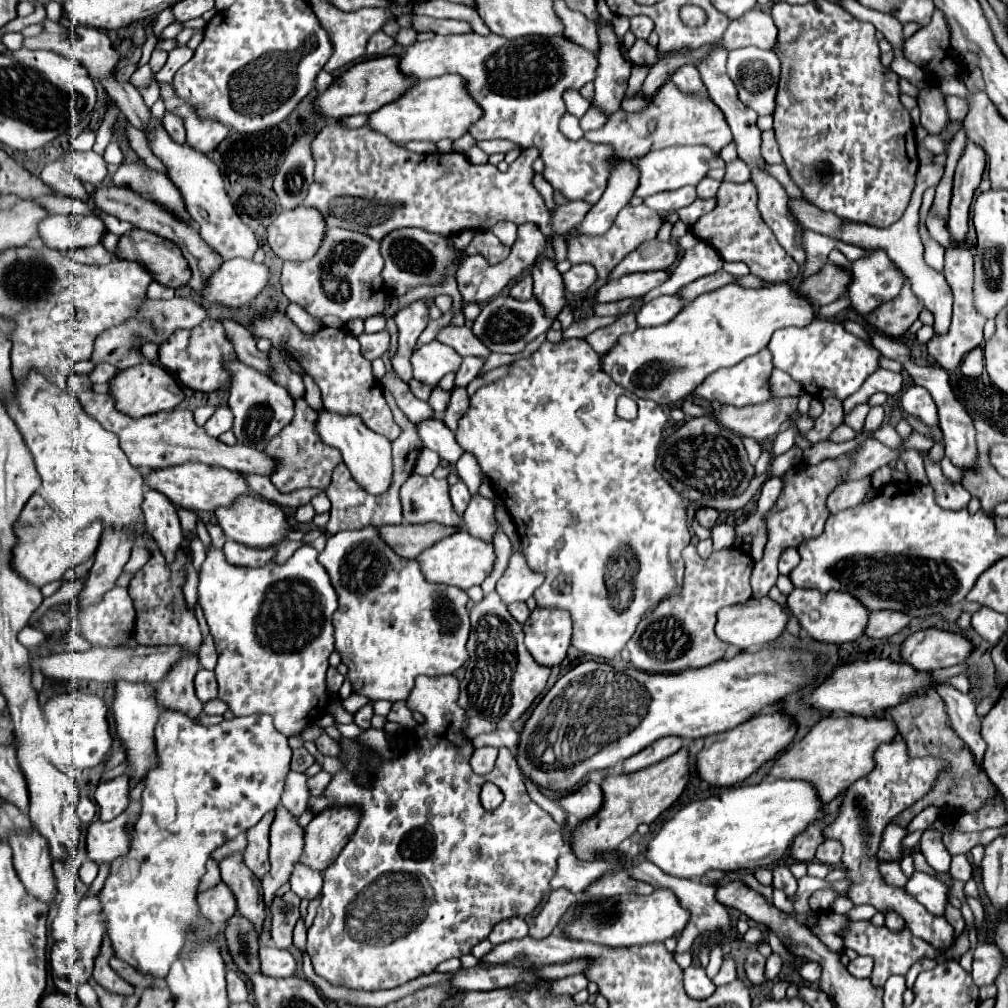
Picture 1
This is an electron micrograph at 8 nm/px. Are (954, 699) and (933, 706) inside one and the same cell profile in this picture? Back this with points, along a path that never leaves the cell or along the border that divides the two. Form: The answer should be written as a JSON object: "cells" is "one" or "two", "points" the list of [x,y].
{"cells":"two","points":[[935,687],[935,691],[945,702],[950,726],[970,747],[970,752],[973,752],[974,755],[974,762],[980,766]]}

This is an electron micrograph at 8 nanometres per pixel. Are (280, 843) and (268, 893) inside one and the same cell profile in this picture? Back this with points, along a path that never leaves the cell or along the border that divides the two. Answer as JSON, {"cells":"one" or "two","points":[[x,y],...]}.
{"cells":"one","points":[[274,885]]}

